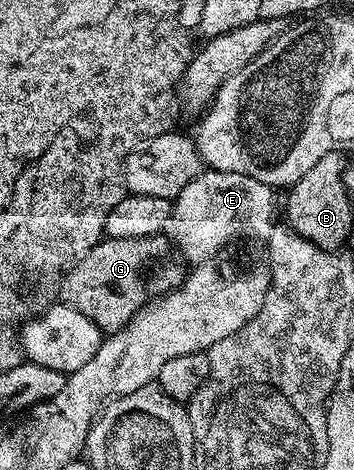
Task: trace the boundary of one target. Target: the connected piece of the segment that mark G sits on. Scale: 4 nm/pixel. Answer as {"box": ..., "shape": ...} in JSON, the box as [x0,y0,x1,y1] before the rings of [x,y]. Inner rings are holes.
{"box":[58,236,186,334],"shape":[[[167,236],[142,239],[108,237],[63,274],[58,286],[63,304],[74,307],[105,334],[116,333],[144,305],[184,284],[186,262]]]}

